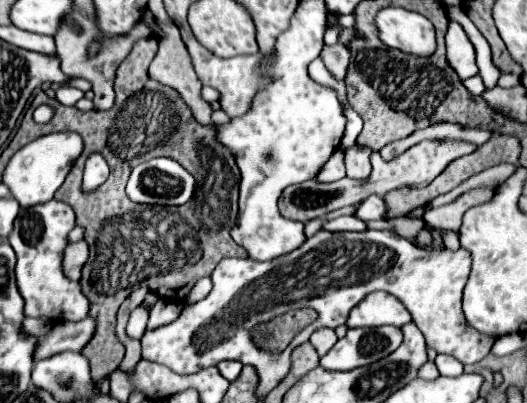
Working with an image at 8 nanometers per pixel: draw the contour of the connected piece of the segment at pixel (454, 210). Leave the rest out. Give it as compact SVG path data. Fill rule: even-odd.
M472 190L464 196L460 196L460 200L452 202L452 204L446 204L446 206L440 206L440 208L434 208L434 210L428 210L424 214L424 222L426 224L432 224L434 228L460 228L462 224L462 216L464 212L470 208L470 206L476 206L476 204L482 204L486 202L488 198L492 198L494 192L488 192L488 190Z

